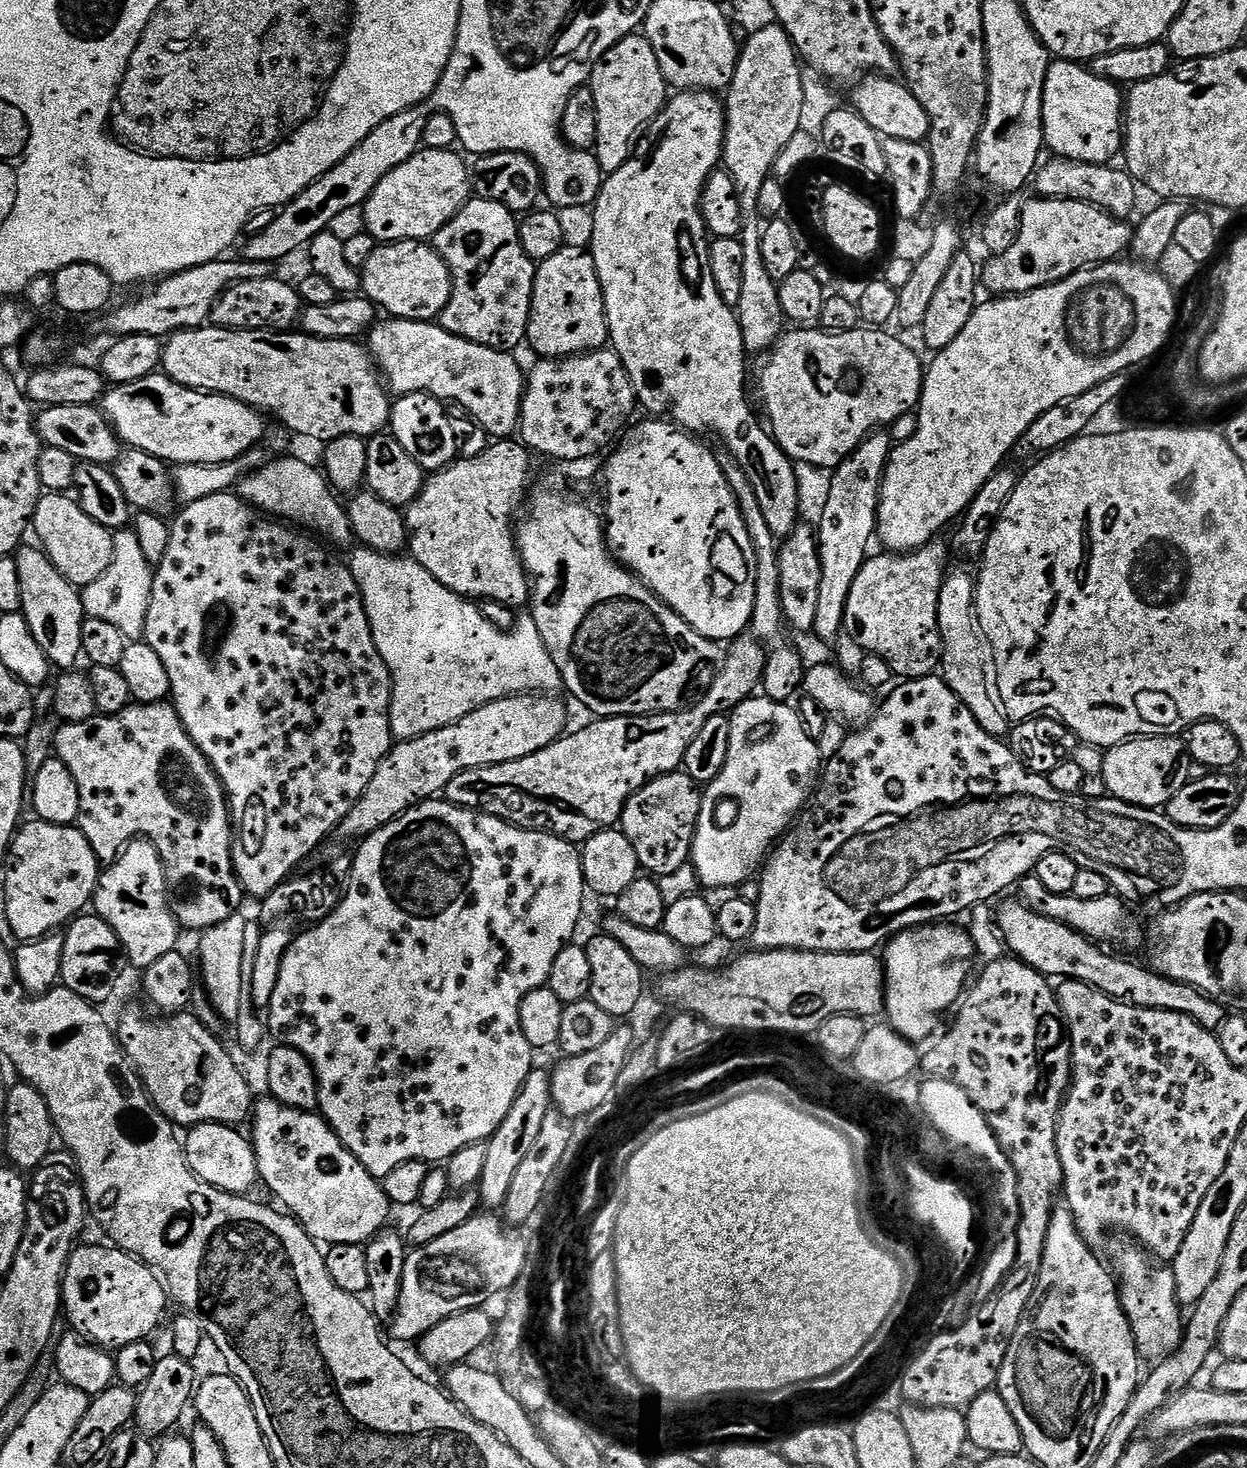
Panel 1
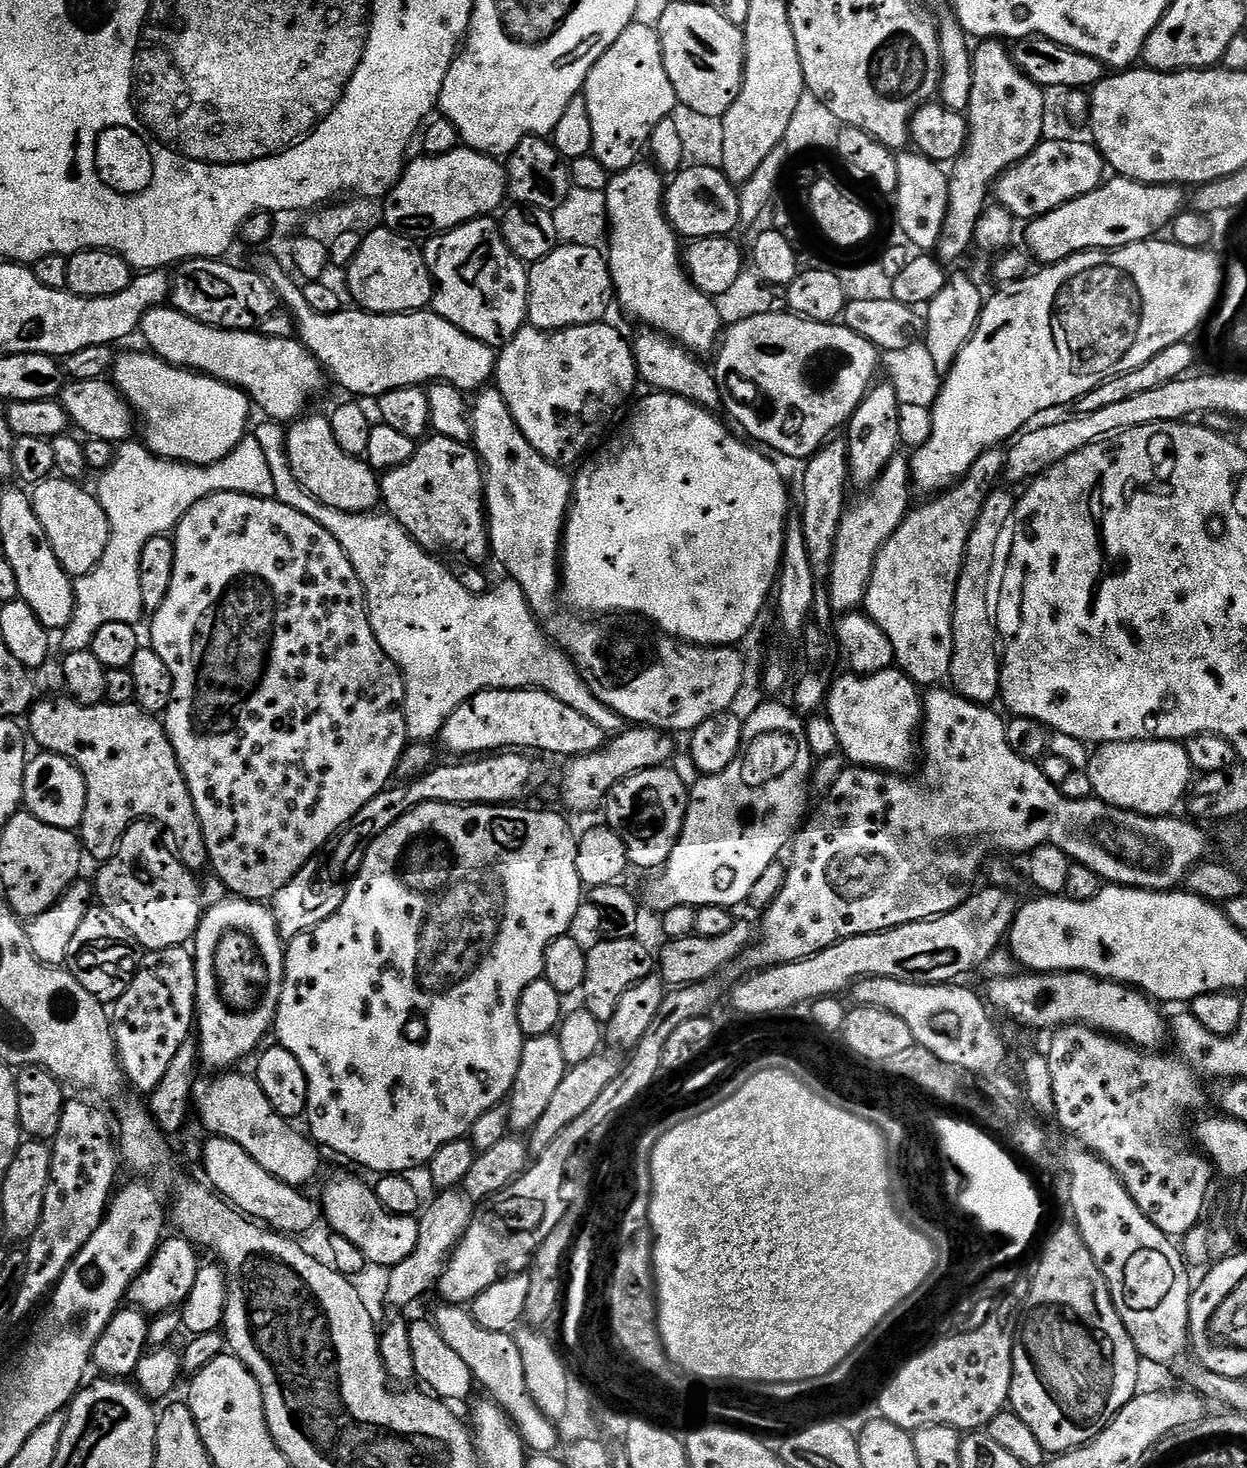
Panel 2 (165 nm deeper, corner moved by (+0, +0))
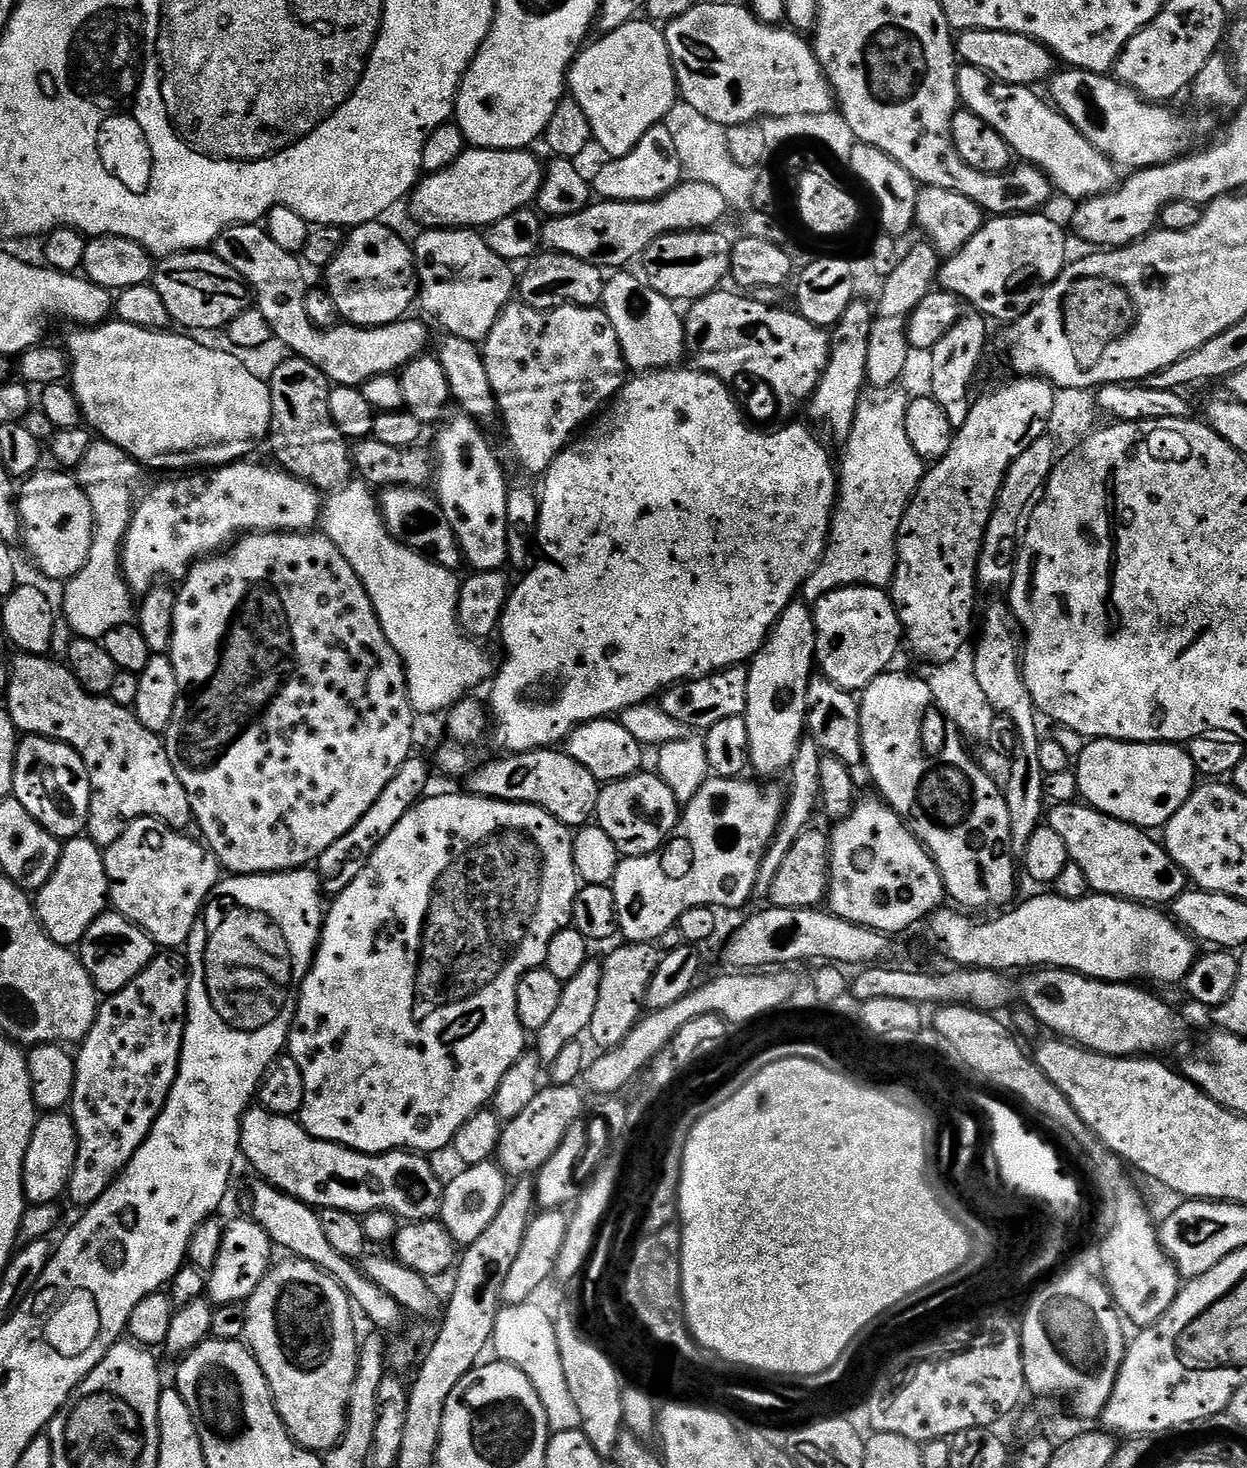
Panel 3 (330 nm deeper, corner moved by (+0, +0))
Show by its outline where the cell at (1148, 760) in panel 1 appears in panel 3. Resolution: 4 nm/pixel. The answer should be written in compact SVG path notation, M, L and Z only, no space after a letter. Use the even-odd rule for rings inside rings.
M1093 739L1080 751L1074 771L1083 803L1115 820L1145 830L1163 829L1198 784L1194 762L1178 744L1130 744L1126 740Z

